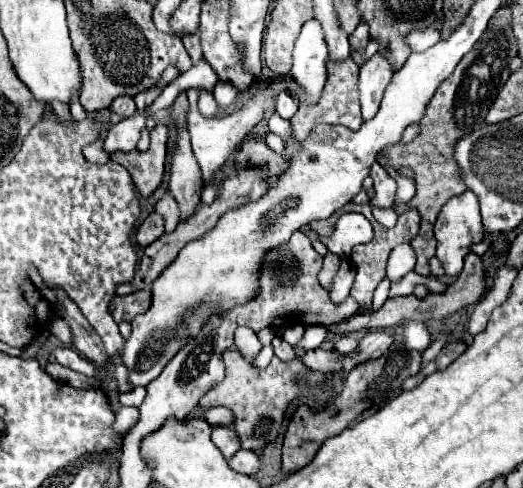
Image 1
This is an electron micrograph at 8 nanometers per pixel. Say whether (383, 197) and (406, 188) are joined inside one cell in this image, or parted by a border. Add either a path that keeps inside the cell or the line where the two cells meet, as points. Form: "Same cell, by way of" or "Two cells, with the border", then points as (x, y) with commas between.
Two cells, with the border (376, 160), (380, 163), (382, 167), (385, 167), (386, 171), (393, 178), (395, 178), (397, 182), (397, 191), (394, 200), (395, 204)

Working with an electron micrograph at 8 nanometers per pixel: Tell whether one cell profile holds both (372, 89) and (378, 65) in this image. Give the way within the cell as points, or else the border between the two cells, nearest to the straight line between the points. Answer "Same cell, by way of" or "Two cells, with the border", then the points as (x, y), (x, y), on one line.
Same cell, by way of (375, 77)

